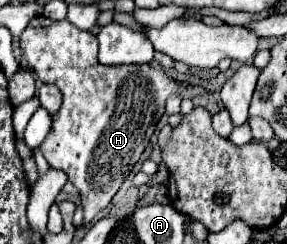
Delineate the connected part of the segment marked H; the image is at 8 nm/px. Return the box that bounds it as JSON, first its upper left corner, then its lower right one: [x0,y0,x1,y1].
[20,17,206,225]

